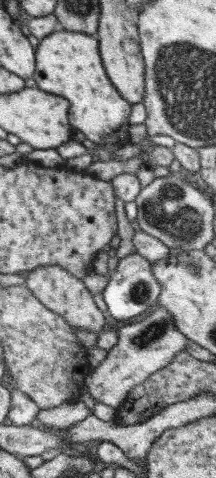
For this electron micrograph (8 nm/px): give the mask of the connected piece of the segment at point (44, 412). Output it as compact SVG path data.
M80 401L62 402L56 407L39 409L33 424L43 429L66 430L90 414L91 410Z

